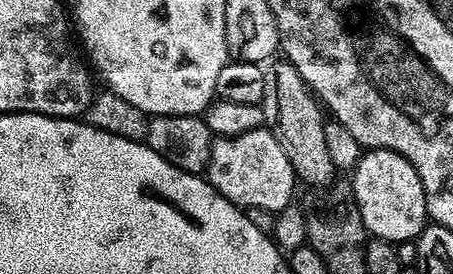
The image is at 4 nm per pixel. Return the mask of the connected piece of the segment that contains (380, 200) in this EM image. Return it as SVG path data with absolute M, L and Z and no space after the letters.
M368 148L361 153L351 171L350 193L356 197L356 206L364 221L364 229L373 238L393 244L411 242L419 238L429 221L422 180L415 166L400 154L383 148Z

